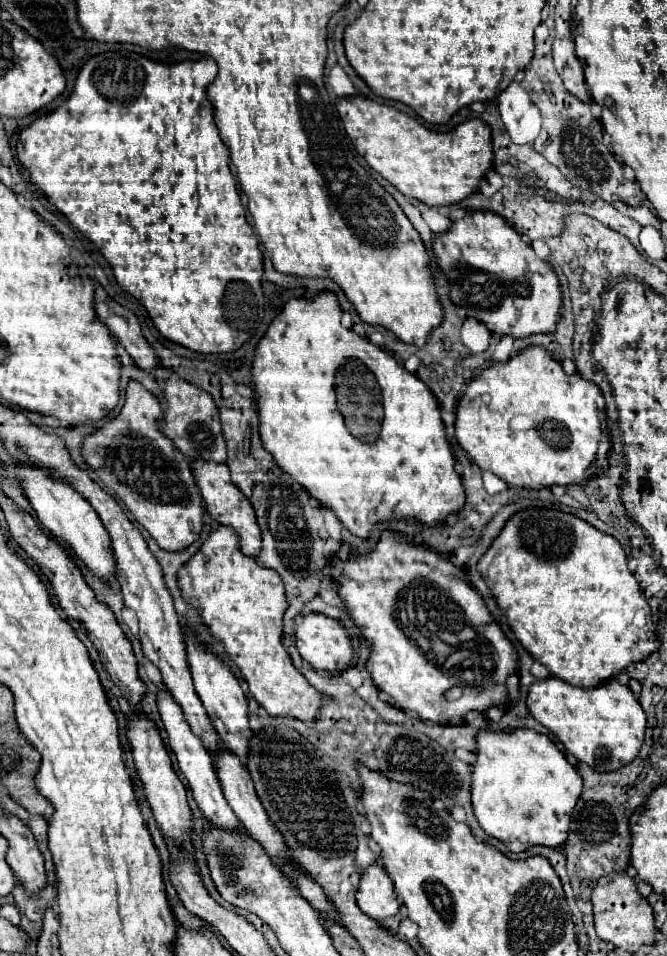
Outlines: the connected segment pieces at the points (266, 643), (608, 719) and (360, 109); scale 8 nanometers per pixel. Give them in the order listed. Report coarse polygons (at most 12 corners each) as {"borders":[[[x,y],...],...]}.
{"borders":[[[219,525],[177,583],[273,717],[321,693],[283,643],[285,589]],[[551,675],[527,709],[567,751],[617,771],[647,725],[631,689]],[[363,95],[337,111],[367,165],[427,205],[491,169],[480,118],[447,133]]]}

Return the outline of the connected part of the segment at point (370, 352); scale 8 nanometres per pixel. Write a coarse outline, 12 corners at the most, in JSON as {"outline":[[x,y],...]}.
{"outline":[[291,299],[251,375],[263,447],[357,537],[465,491],[437,399]]}

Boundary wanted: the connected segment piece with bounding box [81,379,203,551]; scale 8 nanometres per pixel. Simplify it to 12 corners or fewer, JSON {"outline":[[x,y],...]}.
{"outline":[[131,379],[81,455],[161,549],[203,529],[191,461]]}

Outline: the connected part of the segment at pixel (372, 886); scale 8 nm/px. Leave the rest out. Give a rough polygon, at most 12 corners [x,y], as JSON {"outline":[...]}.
{"outline":[[379,865],[363,871],[361,911],[375,921],[401,911],[393,883]]}

